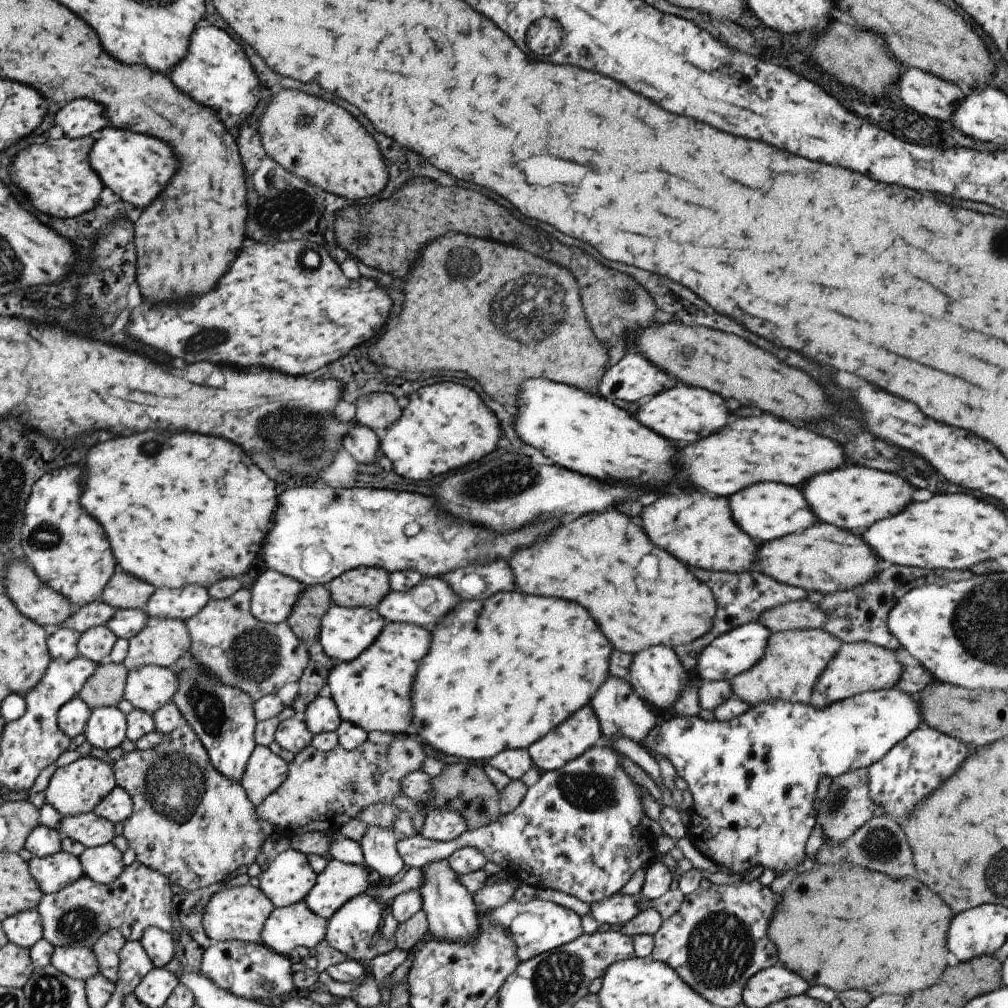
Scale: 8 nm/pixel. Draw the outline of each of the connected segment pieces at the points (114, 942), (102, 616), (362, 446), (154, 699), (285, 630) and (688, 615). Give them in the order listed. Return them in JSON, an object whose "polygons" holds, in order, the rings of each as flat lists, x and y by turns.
{"polygons":[[[107,928,93,944,93,954,98,963,98,972,103,978,115,984,117,982,118,954,125,938,117,928]],[[93,601,82,607,73,609,71,616,63,620,61,627,69,628,73,632,82,633,88,628,104,625,115,614,115,608,103,601]],[[363,425,353,426,342,438,342,447,359,464,372,464,380,456,380,434]],[[143,666,127,671,122,699,133,709,152,715,158,708,171,703,177,687,177,676,169,667]],[[239,589,225,600,209,598,195,616,184,620,190,640,187,655,221,684,235,686,251,698,251,704,268,694,277,694,285,684,299,680,309,662,304,643,291,632,287,622,264,624,249,610,250,594]],[[616,509,603,511,601,514,587,514,569,522,567,526,557,526,543,540,537,540,527,548,517,548,507,564,519,592,533,596,553,596,583,606,589,616,599,624,599,630,612,648,627,654,637,654,650,646,672,649,699,640,711,630,717,608,707,584,701,584,691,574,687,574,688,564,683,564,667,552,655,548,636,520,627,518,627,515]]]}

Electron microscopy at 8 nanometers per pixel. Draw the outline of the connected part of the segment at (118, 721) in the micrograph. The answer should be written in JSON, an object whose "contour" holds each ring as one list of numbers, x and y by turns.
{"contour":[[101,707,91,710,82,735,93,748,108,751,123,742,125,731,125,716,117,707]]}

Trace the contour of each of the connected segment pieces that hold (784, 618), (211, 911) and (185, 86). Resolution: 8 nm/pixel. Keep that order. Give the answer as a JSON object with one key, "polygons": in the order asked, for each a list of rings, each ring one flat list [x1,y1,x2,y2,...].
{"polygons":[[[805,599,775,606,763,612,757,622,774,633,795,629,822,629,825,620,827,614,823,612,823,608]],[[246,884,221,889,207,900,207,904,202,903,202,907,201,926,212,942,238,940,259,943,261,929,274,906,259,888]],[[213,22,210,26,195,26,185,56,171,68,168,77,175,88,190,96,195,104,210,108,228,132,239,130,259,100,257,94,261,86,241,44,235,44,235,40,215,28]]]}

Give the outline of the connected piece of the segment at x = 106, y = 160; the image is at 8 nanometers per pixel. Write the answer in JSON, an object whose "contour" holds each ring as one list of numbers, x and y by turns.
{"contour":[[107,126,96,133,94,139,95,142,87,154,89,168,99,176,99,180,105,188,109,188,111,192,116,194,117,198,129,202,133,207,145,208,145,206,149,206,149,202,163,190,163,186,167,184,167,180,171,178,171,174,177,168,169,146,151,138,151,136]]}

